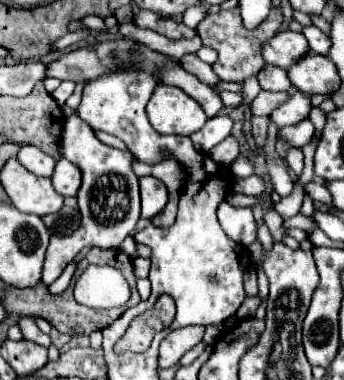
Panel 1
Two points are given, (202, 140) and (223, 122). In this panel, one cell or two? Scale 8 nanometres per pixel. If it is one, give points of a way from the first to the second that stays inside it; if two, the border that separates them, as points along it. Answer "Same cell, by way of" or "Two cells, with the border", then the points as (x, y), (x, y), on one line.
Same cell, by way of (215, 136)

